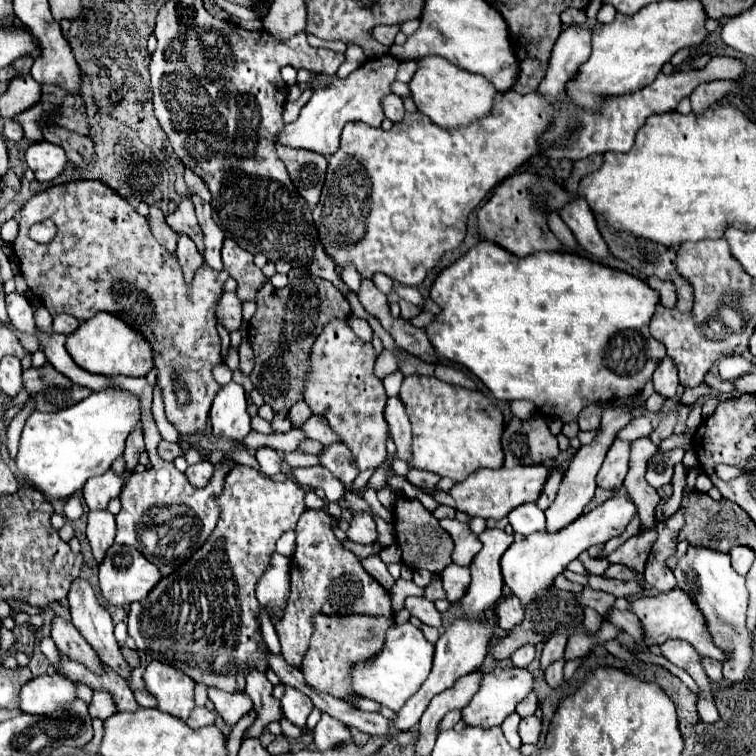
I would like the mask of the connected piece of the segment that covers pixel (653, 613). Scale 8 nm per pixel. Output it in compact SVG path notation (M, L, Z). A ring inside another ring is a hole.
M679 587L671 589L669 593L641 595L641 597L637 597L635 601L631 601L629 611L639 617L641 627L643 627L643 637L641 637L641 641L639 641L639 647L649 649L651 645L661 645L661 643L665 643L665 641L679 639L679 641L691 643L691 645L697 649L697 653L701 653L703 657L713 657L713 659L717 659L717 661L723 661L723 659L725 659L723 651L713 645L711 635L707 633L703 615L699 613L699 609L695 609L693 601L691 601Z

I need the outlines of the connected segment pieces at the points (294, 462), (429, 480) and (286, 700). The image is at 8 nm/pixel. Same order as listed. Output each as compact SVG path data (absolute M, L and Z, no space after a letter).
M297 450L286 453L284 461L291 467L309 467L319 465L319 459L312 454L304 454Z
M411 469L405 477L409 479L409 483L413 483L419 489L433 489L439 481L439 475L429 473L429 471L421 471L421 469Z
M285 685L285 693L283 693L283 699L281 699L281 709L283 709L283 715L293 725L297 725L297 727L303 729L309 713L313 711L313 703L301 691L289 689L289 685Z

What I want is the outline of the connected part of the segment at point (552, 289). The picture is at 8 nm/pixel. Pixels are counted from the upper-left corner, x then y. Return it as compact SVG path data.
M483 241L483 243L473 245L461 259L457 259L449 267L445 267L435 277L435 281L429 289L429 299L433 299L441 307L441 313L435 315L435 321L425 327L425 333L427 333L435 353L439 353L439 357L467 367L473 375L477 375L485 383L485 387L493 393L495 399L499 399L499 401L527 399L527 401L535 403L535 407L543 415L559 417L563 423L577 421L579 411L593 401L617 401L623 397L631 397L633 393L639 393L645 387L645 383L651 379L659 361L665 357L665 345L661 345L649 333L649 319L653 317L655 305L659 303L657 291L653 291L645 281L641 281L625 271L611 269L607 265L601 265L601 263L581 257L577 253L533 253L533 255L527 255L521 259L495 243Z

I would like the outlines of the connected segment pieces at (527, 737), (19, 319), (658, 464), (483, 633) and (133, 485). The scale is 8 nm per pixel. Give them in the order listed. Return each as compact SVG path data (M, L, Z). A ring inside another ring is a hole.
M535 715L521 719L519 735L521 735L523 743L537 743L539 735L541 735L541 719L537 719Z
M9 293L9 295L5 295L5 301L7 301L9 319L15 325L15 329L25 331L25 333L33 333L35 321L33 321L33 311L31 311L27 297L19 295L19 293Z
M681 447L671 449L667 453L659 451L657 455L651 457L649 461L649 469L647 469L647 481L651 485L655 485L655 489L663 487L663 483L671 483L671 475L673 475L673 467L683 459L685 451Z
M487 611L485 617L481 621L467 621L467 619L457 619L453 621L453 625L439 637L437 645L435 645L435 657L433 657L433 669L427 677L427 681L421 685L421 689L395 713L395 719L391 721L395 725L395 729L399 731L409 731L411 727L415 727L423 715L423 711L427 709L429 701L439 695L441 691L449 689L455 685L457 679L461 679L463 675L469 675L473 671L477 671L487 655L487 643L491 639L491 627L495 621L495 611Z
M112 376L111 383L140 396L145 448L149 451L151 459L151 469L145 469L143 473L131 473L119 495L121 511L115 515L115 543L135 547L147 557L147 561L157 565L157 569L161 569L163 575L169 575L175 569L179 569L207 541L207 537L215 529L221 511L219 497L223 493L223 483L231 467L221 463L205 487L193 487L185 473L177 471L173 463L159 459L155 453L155 446L158 446L162 438L151 410L153 388L146 377Z

